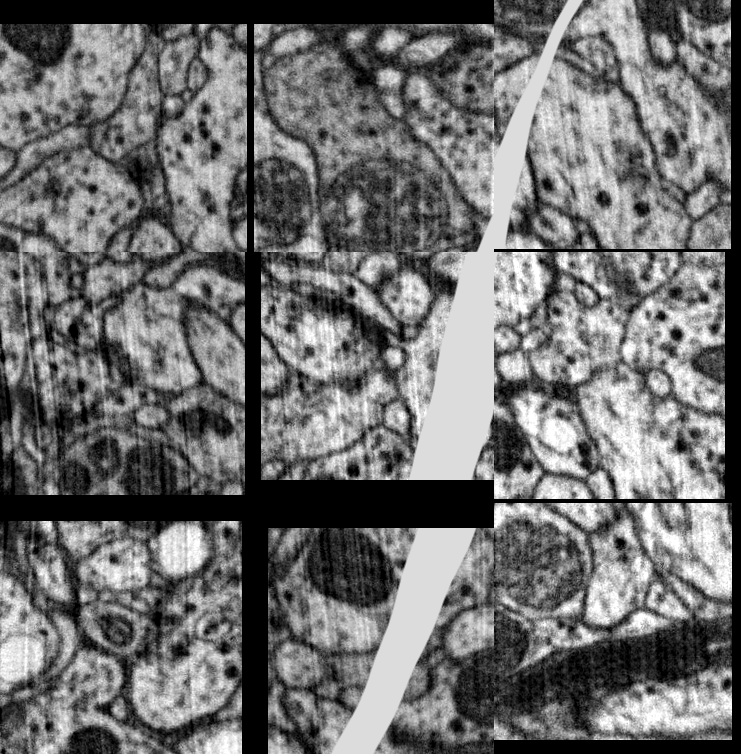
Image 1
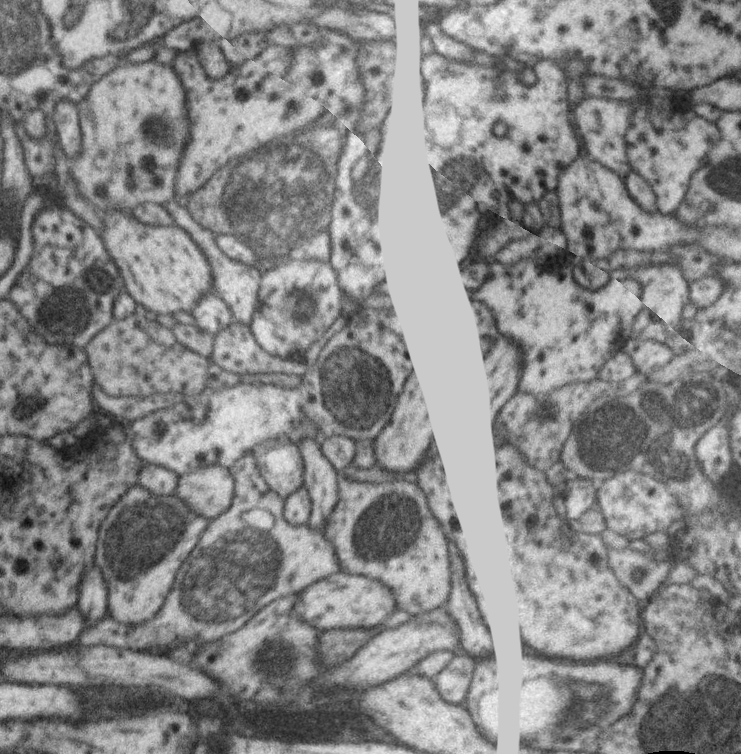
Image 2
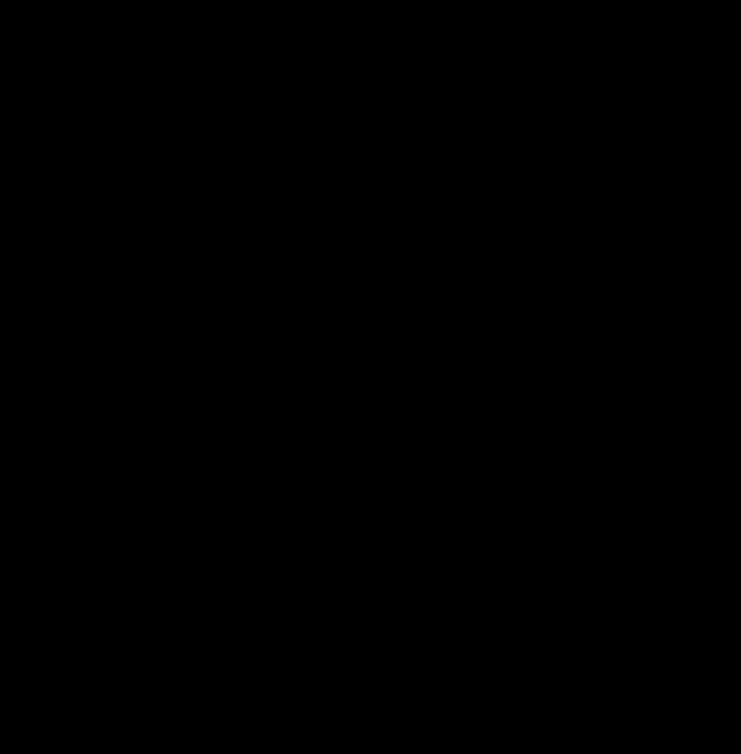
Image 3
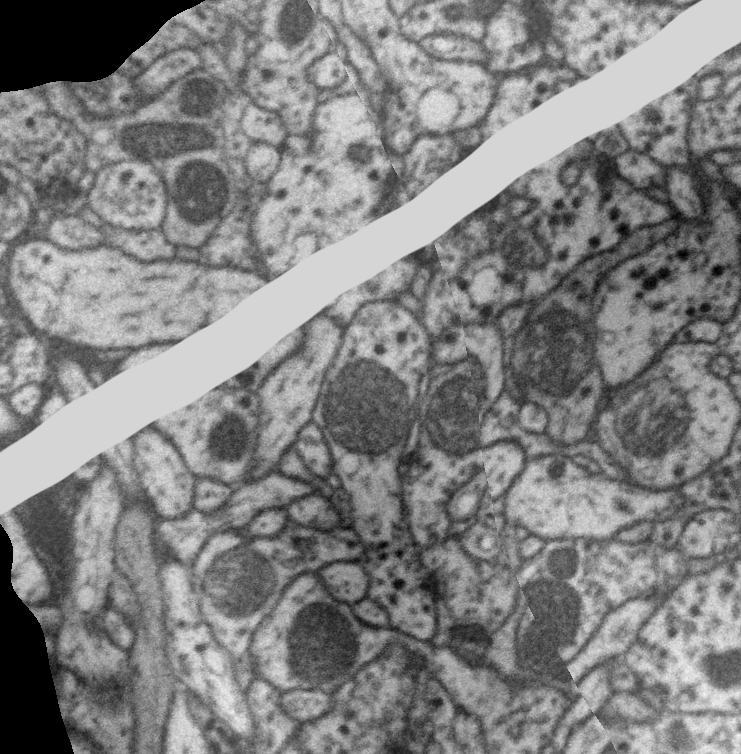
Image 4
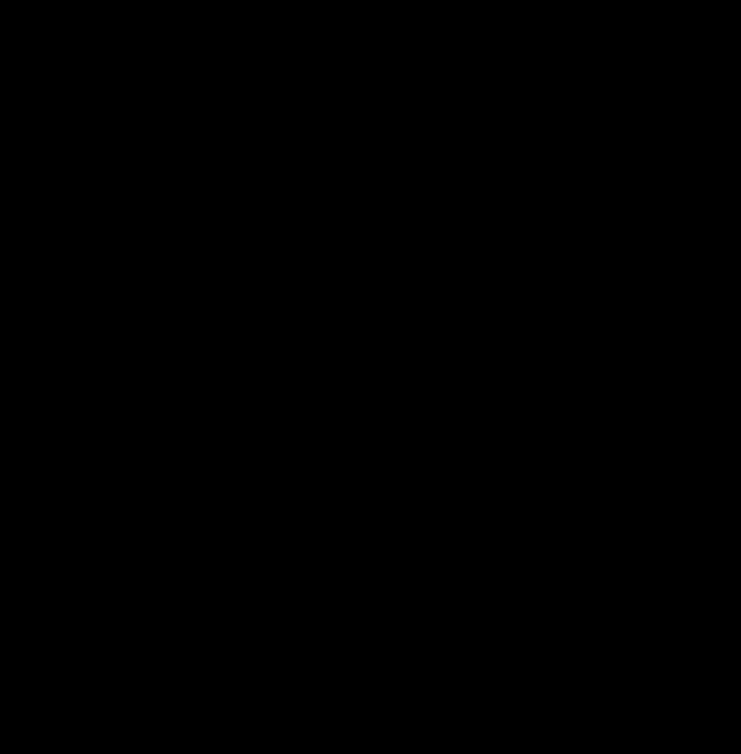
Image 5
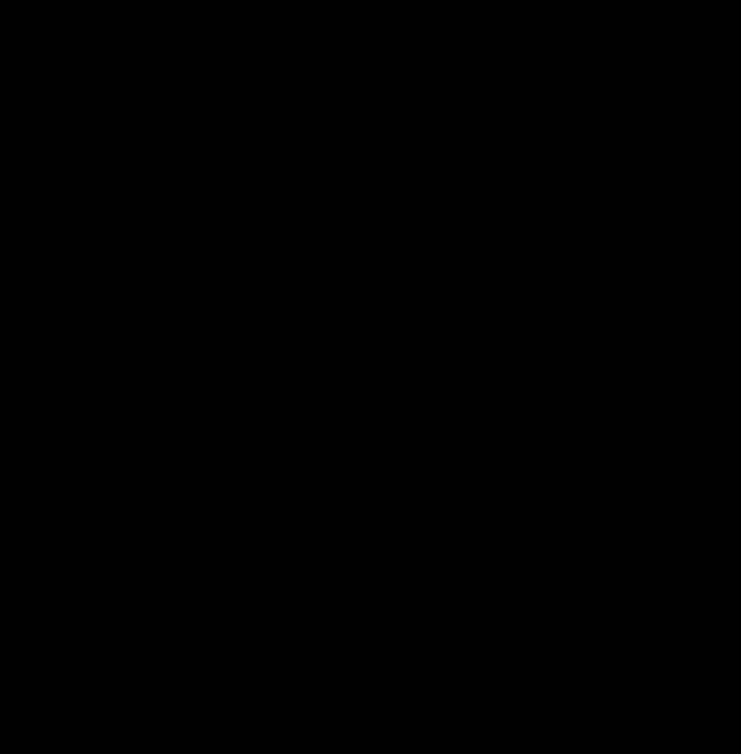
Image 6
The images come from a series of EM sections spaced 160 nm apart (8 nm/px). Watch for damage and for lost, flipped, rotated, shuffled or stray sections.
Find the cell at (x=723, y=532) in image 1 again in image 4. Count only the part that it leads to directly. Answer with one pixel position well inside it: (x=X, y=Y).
(x=363, y=737)

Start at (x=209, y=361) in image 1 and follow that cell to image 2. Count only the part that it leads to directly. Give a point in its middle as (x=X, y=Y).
(x=413, y=419)

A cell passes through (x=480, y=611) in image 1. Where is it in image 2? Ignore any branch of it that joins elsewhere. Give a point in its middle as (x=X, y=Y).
(x=339, y=600)

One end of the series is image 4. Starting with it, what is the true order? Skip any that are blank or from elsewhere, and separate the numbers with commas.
4, 2, 1

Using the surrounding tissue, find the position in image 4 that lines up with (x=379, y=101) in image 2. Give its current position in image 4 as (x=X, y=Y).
(x=636, y=251)

